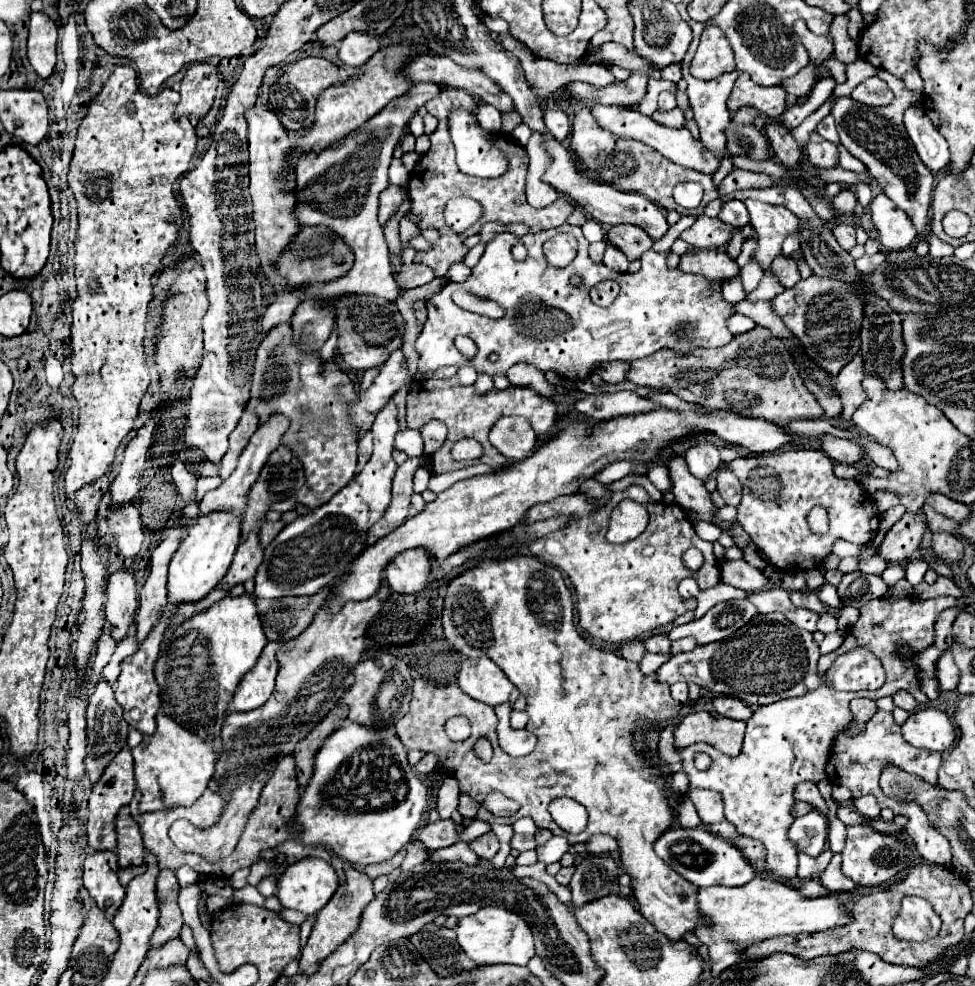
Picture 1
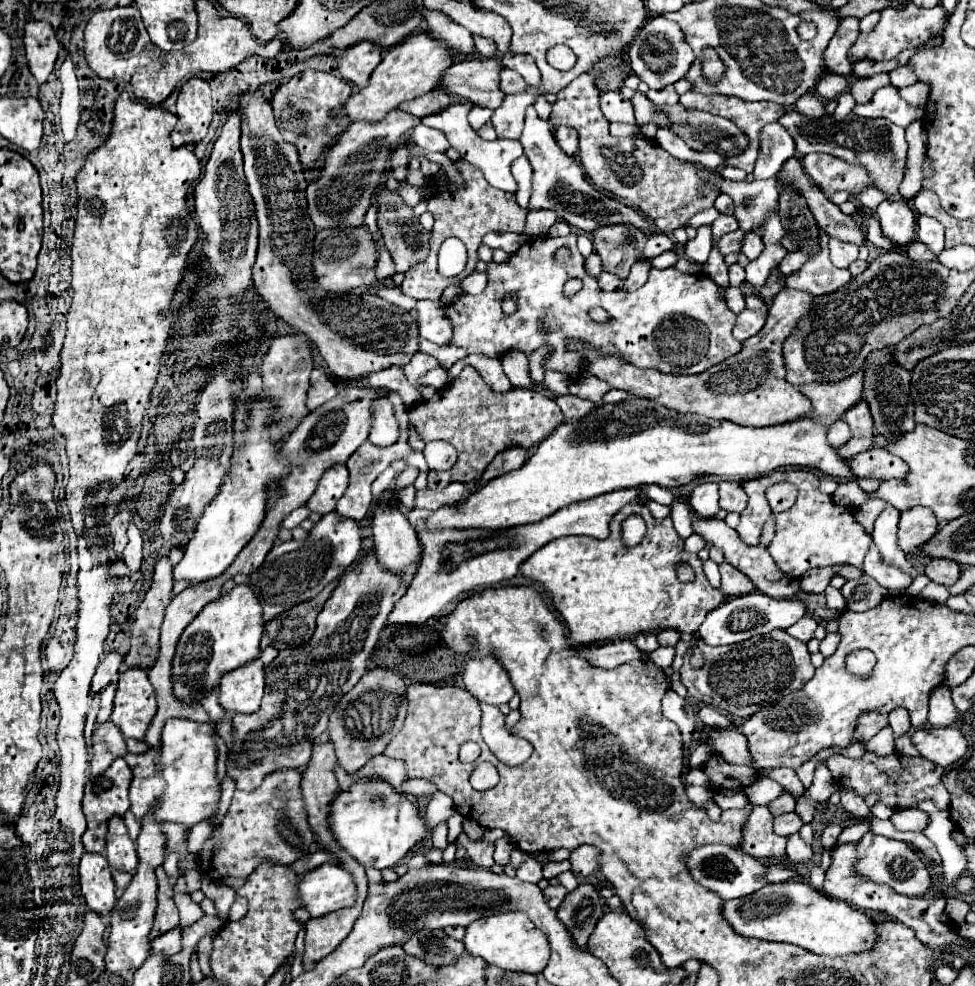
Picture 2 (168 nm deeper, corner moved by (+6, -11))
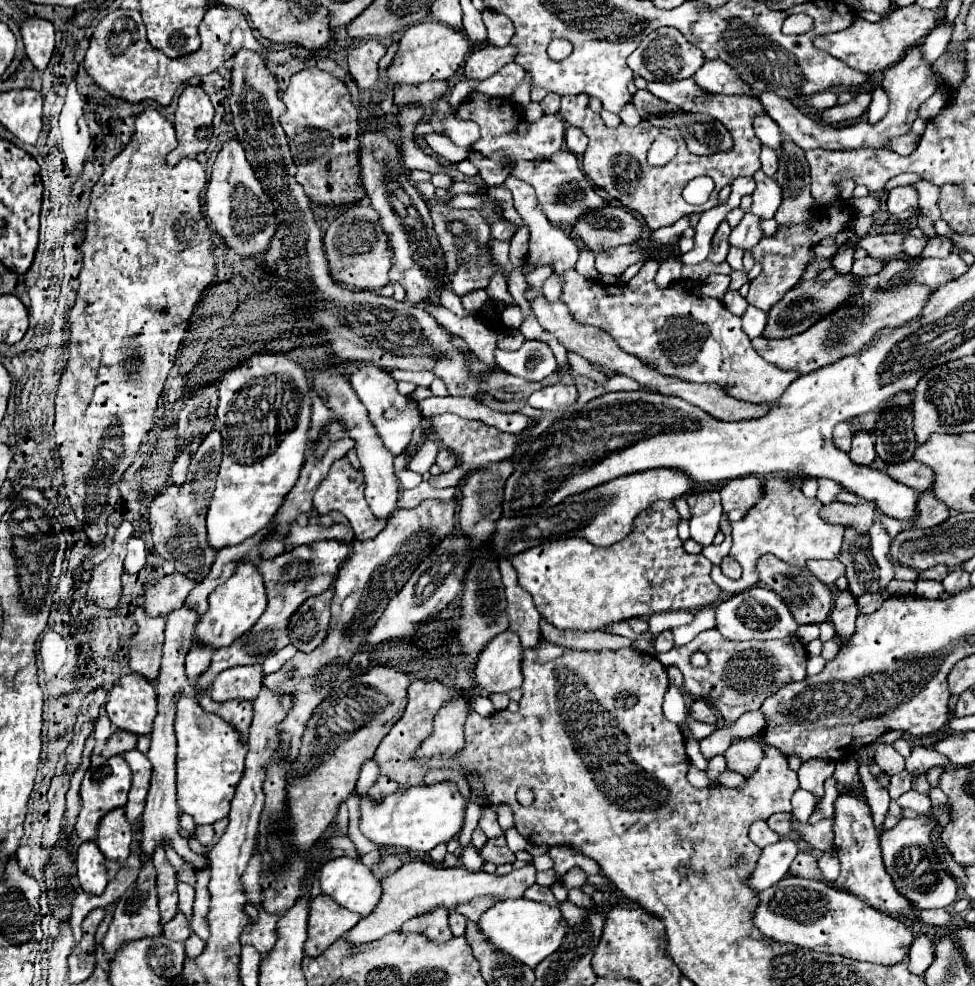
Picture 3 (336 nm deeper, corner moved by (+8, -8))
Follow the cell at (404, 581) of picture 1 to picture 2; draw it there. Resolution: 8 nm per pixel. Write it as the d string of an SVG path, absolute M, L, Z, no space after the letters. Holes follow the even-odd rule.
M380 500L372 514L372 530L374 530L374 550L376 550L378 564L388 572L398 574L402 578L402 582L406 582L406 584L412 582L412 578L418 570L418 560L420 560L422 548L420 548L420 540L418 540L414 528L406 520L406 516L398 508L390 510L386 506L386 500Z

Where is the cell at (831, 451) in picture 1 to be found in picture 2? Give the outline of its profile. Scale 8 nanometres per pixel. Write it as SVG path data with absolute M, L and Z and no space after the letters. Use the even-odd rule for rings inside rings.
M870 448L862 454L852 456L846 460L850 466L850 472L856 478L878 478L878 480L890 480L890 478L904 478L908 472L908 466L896 458L894 454L882 450L882 448Z

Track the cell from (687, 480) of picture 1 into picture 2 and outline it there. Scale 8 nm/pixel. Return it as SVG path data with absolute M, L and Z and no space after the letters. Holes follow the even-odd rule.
M690 510L690 518L692 518L692 528L694 528L694 532L700 534L700 536L702 536L706 542L710 542L712 546L720 548L720 550L724 552L724 556L726 556L726 562L732 564L734 568L738 568L742 574L746 574L746 576L754 582L756 590L760 590L762 594L766 594L766 596L770 596L770 598L792 598L792 596L800 590L798 578L790 578L790 580L788 580L788 576L778 570L778 566L772 562L770 554L766 552L766 546L770 544L775 535L774 518L770 517L765 523L763 529L767 529L767 532L762 533L761 545L759 546L746 546L746 544L740 540L740 536L736 534L736 530L728 528L724 520L718 520L718 518L694 518L694 512L692 512L692 510Z

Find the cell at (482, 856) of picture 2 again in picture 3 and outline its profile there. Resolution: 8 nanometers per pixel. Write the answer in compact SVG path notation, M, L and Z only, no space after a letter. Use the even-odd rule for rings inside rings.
M504 835L490 839L490 841L484 845L484 849L480 851L480 855L482 855L484 861L490 861L490 863L494 863L494 865L514 863L514 861L516 861L514 853L512 853L512 851L508 849L508 845L506 845L506 837L504 837Z

